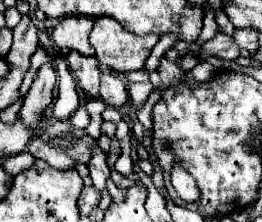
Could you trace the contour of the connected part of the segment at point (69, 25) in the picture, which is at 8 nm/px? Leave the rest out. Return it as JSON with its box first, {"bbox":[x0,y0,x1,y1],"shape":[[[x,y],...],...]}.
{"bbox":[52,16,94,56],"shape":[[[70,16],[58,22],[52,30],[52,42],[58,48],[72,48],[84,56],[94,56],[92,46],[88,42],[90,30],[92,30],[94,20],[88,16]]]}

